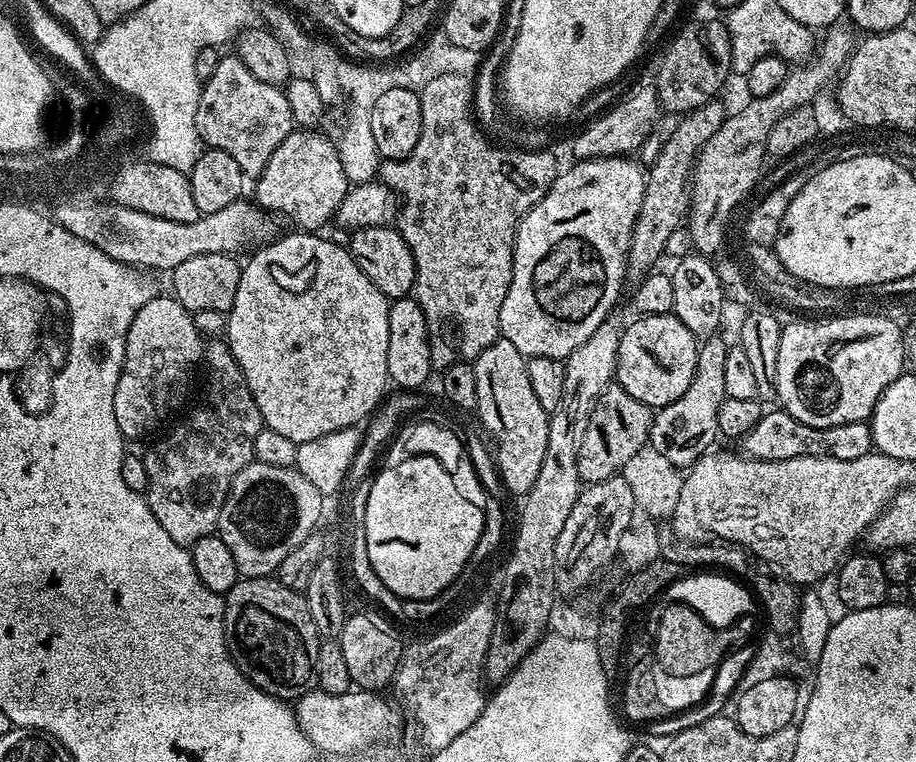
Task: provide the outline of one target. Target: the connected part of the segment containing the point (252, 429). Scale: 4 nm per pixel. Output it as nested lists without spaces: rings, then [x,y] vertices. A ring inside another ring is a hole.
[[[223,339],[216,340],[207,345],[204,349],[204,360],[206,361],[206,368],[208,364],[208,385],[204,388],[204,401],[201,402],[197,408],[192,408],[188,412],[188,417],[173,430],[169,436],[164,436],[152,448],[152,453],[147,453],[144,456],[144,465],[148,471],[148,491],[146,499],[150,510],[154,514],[154,518],[158,518],[158,522],[162,522],[162,530],[166,530],[166,534],[170,534],[170,538],[174,538],[174,542],[185,546],[191,546],[195,540],[203,536],[211,536],[217,531],[220,522],[220,511],[228,497],[230,486],[234,482],[234,478],[242,469],[250,463],[253,463],[254,457],[252,455],[252,447],[254,446],[254,438],[258,438],[262,427],[260,419],[260,411],[252,397],[250,386],[246,382],[246,378],[242,374],[242,370],[238,366],[238,362],[234,358],[234,354],[229,350],[227,343]]]

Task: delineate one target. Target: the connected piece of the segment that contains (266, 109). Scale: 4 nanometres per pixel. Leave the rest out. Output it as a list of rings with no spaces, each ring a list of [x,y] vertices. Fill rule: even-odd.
[[[221,55],[218,66],[214,66],[214,74],[210,74],[210,78],[203,81],[200,88],[196,129],[201,141],[207,147],[226,150],[226,154],[238,162],[245,177],[259,178],[274,150],[278,150],[293,128],[287,95],[277,85],[254,78],[239,56]]]

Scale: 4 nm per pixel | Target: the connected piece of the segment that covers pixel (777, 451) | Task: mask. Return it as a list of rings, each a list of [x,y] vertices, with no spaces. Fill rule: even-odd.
[[[783,410],[765,411],[758,426],[754,426],[754,430],[750,430],[742,437],[742,444],[744,444],[743,455],[750,456],[754,460],[789,460],[803,456],[829,456],[838,458],[842,462],[854,462],[854,458],[862,458],[874,448],[871,423],[859,420],[838,426],[815,428],[806,426],[806,422],[798,422],[798,418],[794,418],[789,412]]]

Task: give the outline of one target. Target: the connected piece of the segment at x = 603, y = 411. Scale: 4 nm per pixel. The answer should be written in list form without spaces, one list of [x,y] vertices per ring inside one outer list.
[[[613,382],[599,393],[600,401],[584,428],[584,433],[578,436],[578,463],[583,479],[588,482],[604,480],[608,476],[617,475],[618,470],[623,469],[630,458],[641,451],[648,444],[648,427],[652,425],[650,409],[647,404],[638,402],[632,396],[626,394],[626,390]]]

